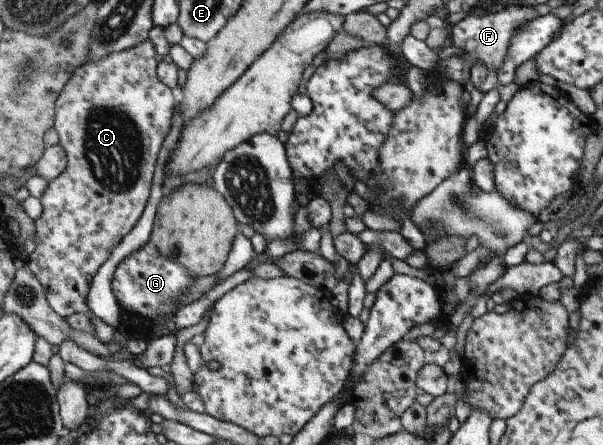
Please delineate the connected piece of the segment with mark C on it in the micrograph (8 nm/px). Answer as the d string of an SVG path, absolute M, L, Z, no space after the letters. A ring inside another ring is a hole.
M145 38L135 48L107 54L105 58L89 64L83 63L67 79L54 102L52 127L57 132L59 146L67 156L67 164L63 172L47 183L38 198L42 211L34 222L35 249L25 264L41 284L47 304L61 318L67 319L73 312L89 316L93 324L91 328L103 344L111 342L113 329L89 312L85 296L97 268L133 228L145 208L161 142L169 132L171 114L176 108L171 89L157 78L156 66L153 44Z

